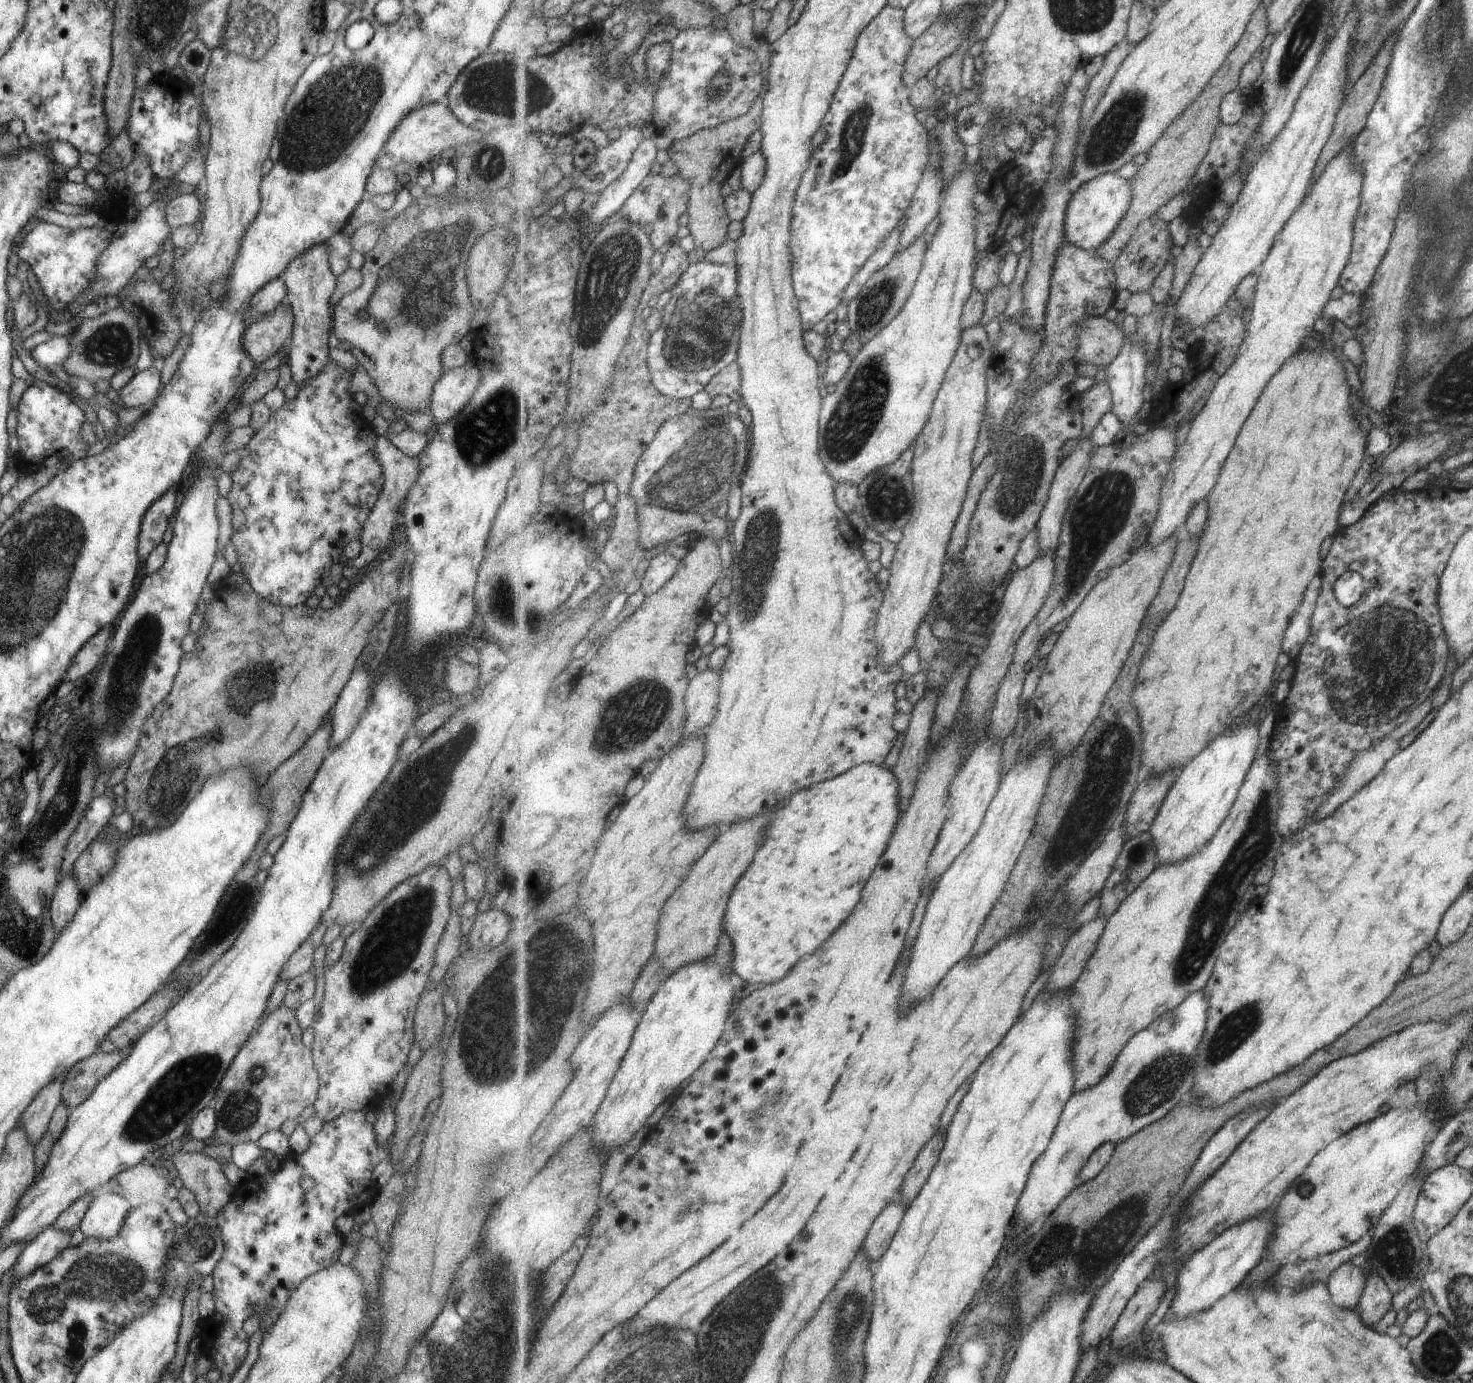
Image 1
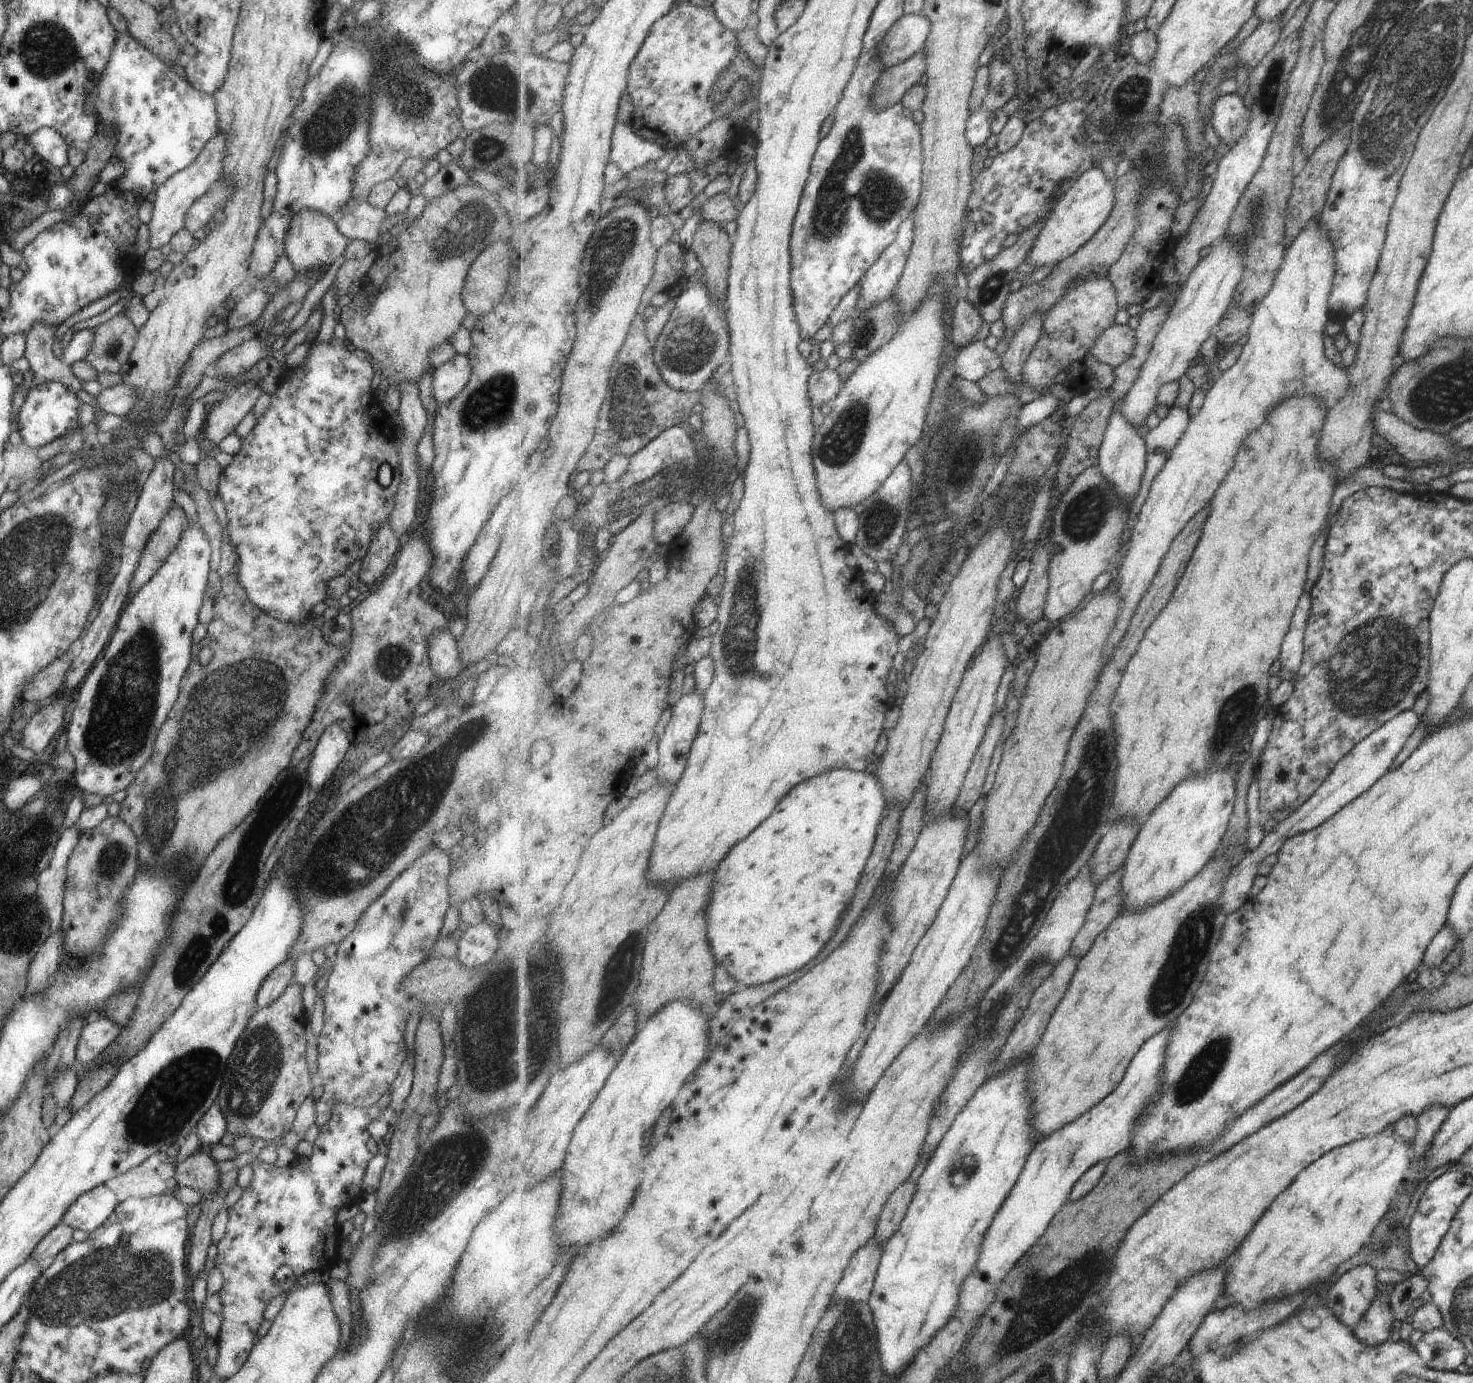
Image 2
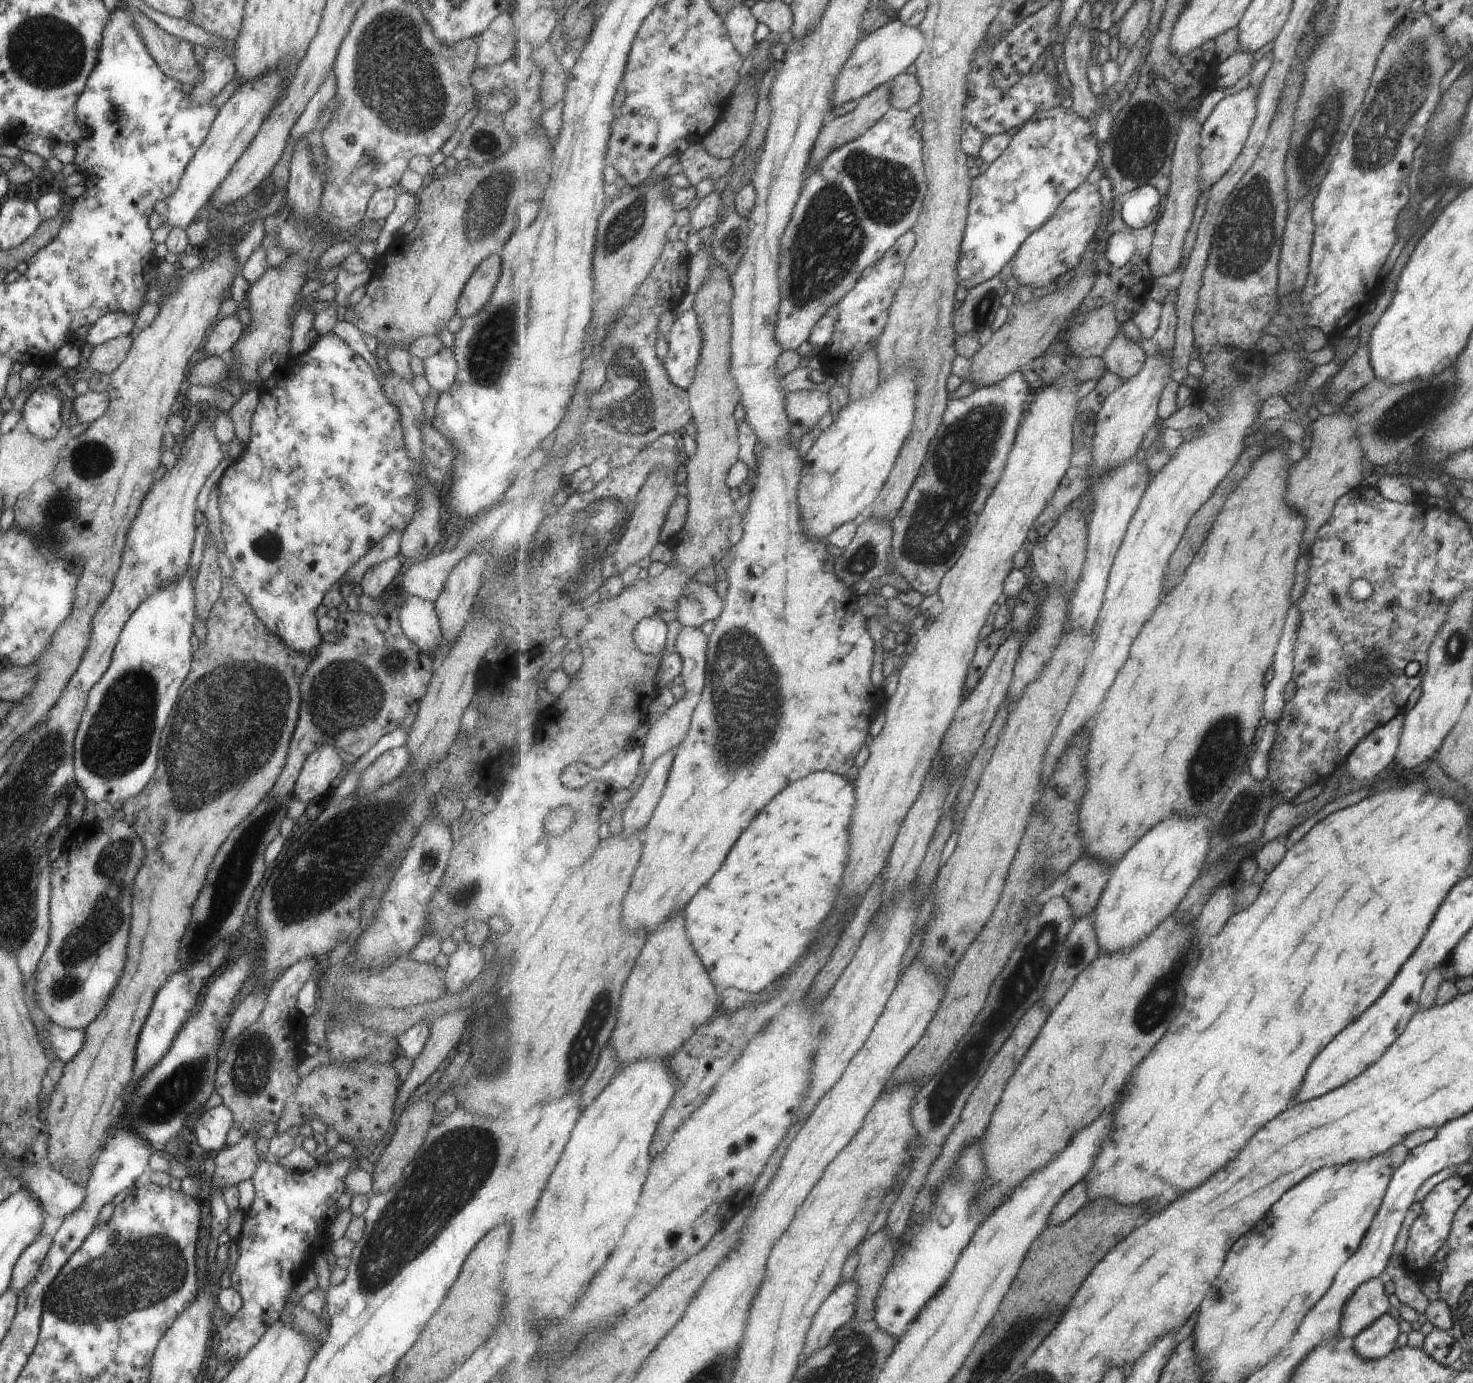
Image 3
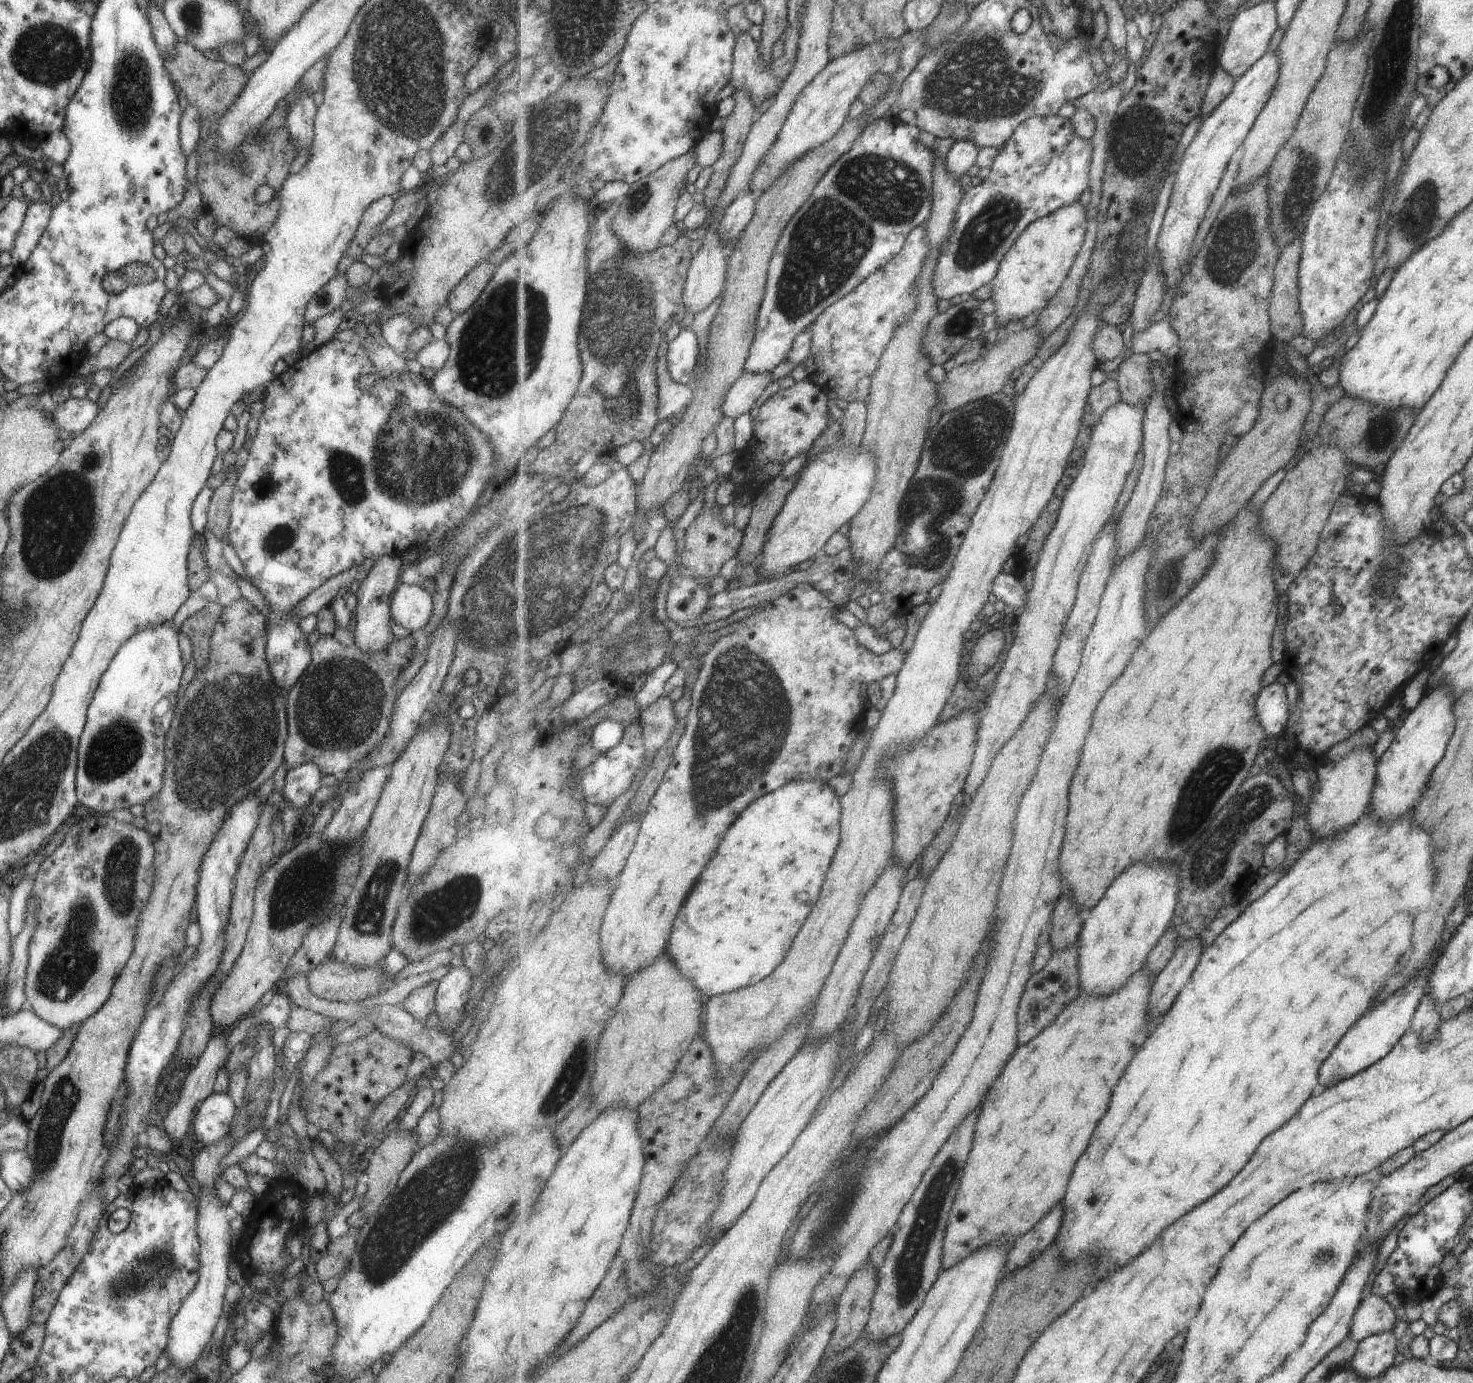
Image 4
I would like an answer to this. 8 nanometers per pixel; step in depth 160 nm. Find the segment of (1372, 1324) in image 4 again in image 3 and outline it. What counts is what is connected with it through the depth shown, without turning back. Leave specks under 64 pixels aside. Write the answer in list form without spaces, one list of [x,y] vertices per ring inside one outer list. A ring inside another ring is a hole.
[[[1374,1278],[1358,1286],[1344,1302],[1338,1322],[1341,1338],[1353,1340],[1372,1322],[1389,1312],[1389,1296],[1383,1291],[1383,1278]]]

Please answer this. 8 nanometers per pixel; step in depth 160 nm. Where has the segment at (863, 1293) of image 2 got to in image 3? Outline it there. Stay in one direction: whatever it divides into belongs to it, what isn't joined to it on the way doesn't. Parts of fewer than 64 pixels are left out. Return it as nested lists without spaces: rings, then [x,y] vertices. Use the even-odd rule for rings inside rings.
[[[851,1280],[842,1283],[830,1294],[811,1325],[806,1338],[806,1346],[801,1356],[801,1364],[811,1354],[825,1348],[841,1327],[854,1318],[858,1301],[858,1285]]]

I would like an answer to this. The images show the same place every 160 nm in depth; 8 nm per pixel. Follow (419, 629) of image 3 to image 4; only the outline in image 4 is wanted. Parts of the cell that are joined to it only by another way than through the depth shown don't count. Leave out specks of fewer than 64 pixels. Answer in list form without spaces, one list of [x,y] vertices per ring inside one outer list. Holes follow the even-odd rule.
[[[398,582],[390,595],[390,618],[413,632],[427,622],[431,606],[431,596],[419,585]]]

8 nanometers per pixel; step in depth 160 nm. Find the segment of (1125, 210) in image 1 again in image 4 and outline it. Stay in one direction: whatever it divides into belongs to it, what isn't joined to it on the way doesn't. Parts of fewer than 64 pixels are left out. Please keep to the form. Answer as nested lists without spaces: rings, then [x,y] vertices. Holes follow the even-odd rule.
[[[1077,201],[1035,221],[1018,238],[999,265],[998,276],[989,284],[998,327],[1027,318],[1029,314],[1044,311],[1049,306],[1051,299],[1070,276],[1078,254],[1082,252],[1088,231],[1086,212],[1087,206],[1083,207]]]

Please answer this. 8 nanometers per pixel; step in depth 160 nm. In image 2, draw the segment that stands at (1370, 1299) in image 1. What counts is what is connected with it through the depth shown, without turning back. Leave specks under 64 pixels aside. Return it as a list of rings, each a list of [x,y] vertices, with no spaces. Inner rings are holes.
[[[1380,1286],[1361,1320],[1357,1321],[1351,1328],[1356,1339],[1369,1346],[1375,1346],[1389,1340],[1393,1315],[1386,1304],[1388,1298],[1389,1293],[1384,1290],[1383,1286]]]

